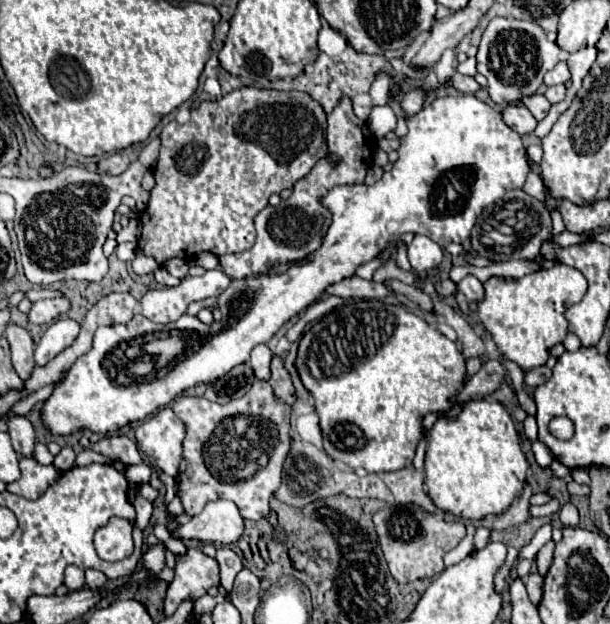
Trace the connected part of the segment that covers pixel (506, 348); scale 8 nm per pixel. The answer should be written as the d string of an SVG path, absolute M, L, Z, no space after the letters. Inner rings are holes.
M557 263L549 269L529 273L519 281L491 277L483 283L483 287L485 297L479 301L477 315L491 333L497 349L525 371L545 365L549 357L547 349L551 345L563 343L567 335L567 319L563 317L563 311L583 299L587 281L579 269Z

